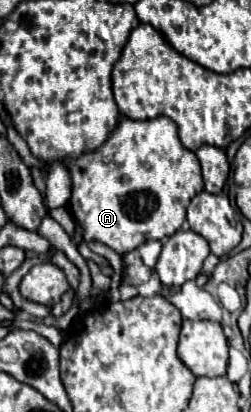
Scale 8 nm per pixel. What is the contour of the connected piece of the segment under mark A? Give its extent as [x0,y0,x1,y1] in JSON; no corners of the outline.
[67,116,203,254]

